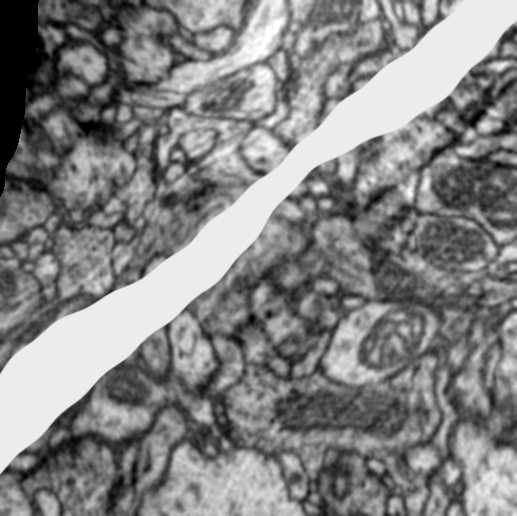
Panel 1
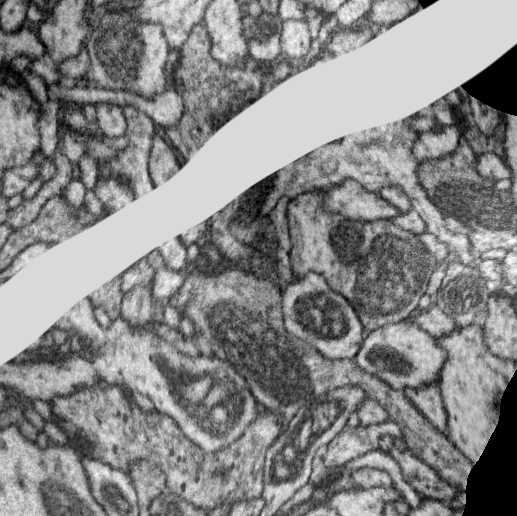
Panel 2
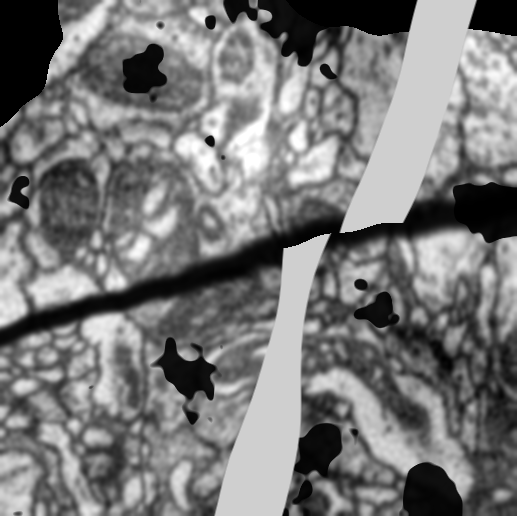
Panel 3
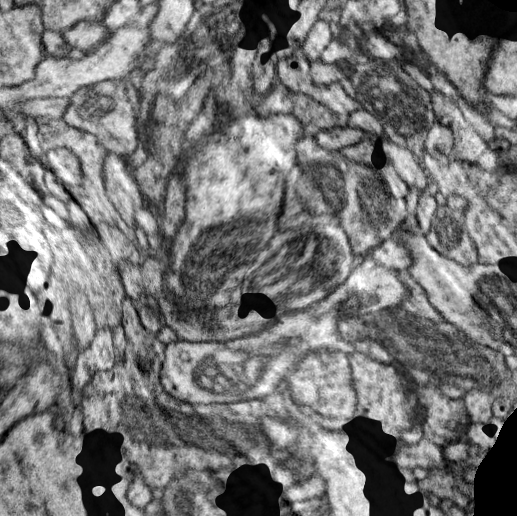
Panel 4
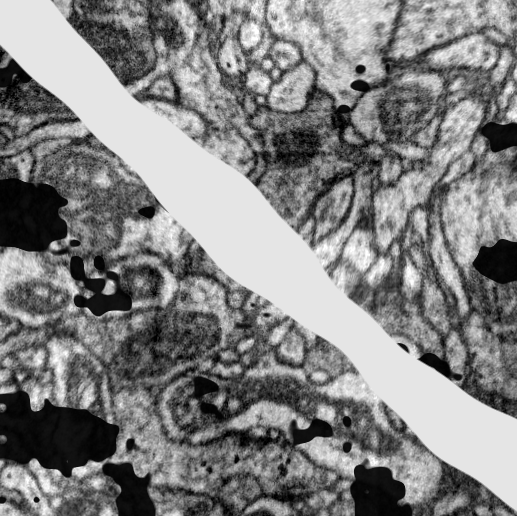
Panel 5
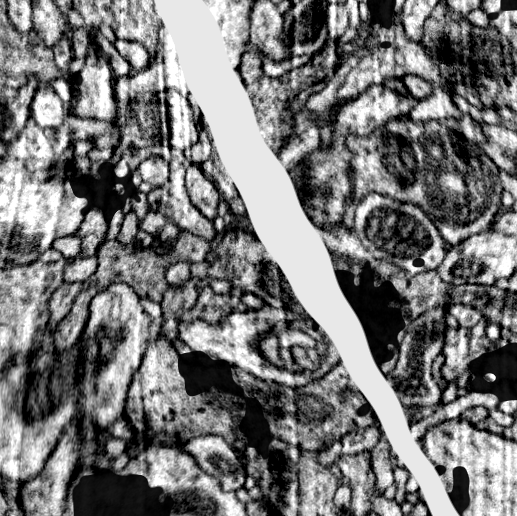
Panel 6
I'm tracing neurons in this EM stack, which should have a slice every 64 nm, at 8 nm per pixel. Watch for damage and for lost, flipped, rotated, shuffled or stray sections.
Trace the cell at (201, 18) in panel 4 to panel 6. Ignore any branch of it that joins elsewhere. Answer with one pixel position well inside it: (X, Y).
(304, 26)

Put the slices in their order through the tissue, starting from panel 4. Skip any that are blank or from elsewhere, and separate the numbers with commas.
4, 1, 6, 2, 5, 3

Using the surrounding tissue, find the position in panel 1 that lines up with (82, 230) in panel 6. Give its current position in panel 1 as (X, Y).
(132, 190)

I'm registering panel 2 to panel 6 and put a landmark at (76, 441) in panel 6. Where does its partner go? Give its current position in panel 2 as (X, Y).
(12, 391)

